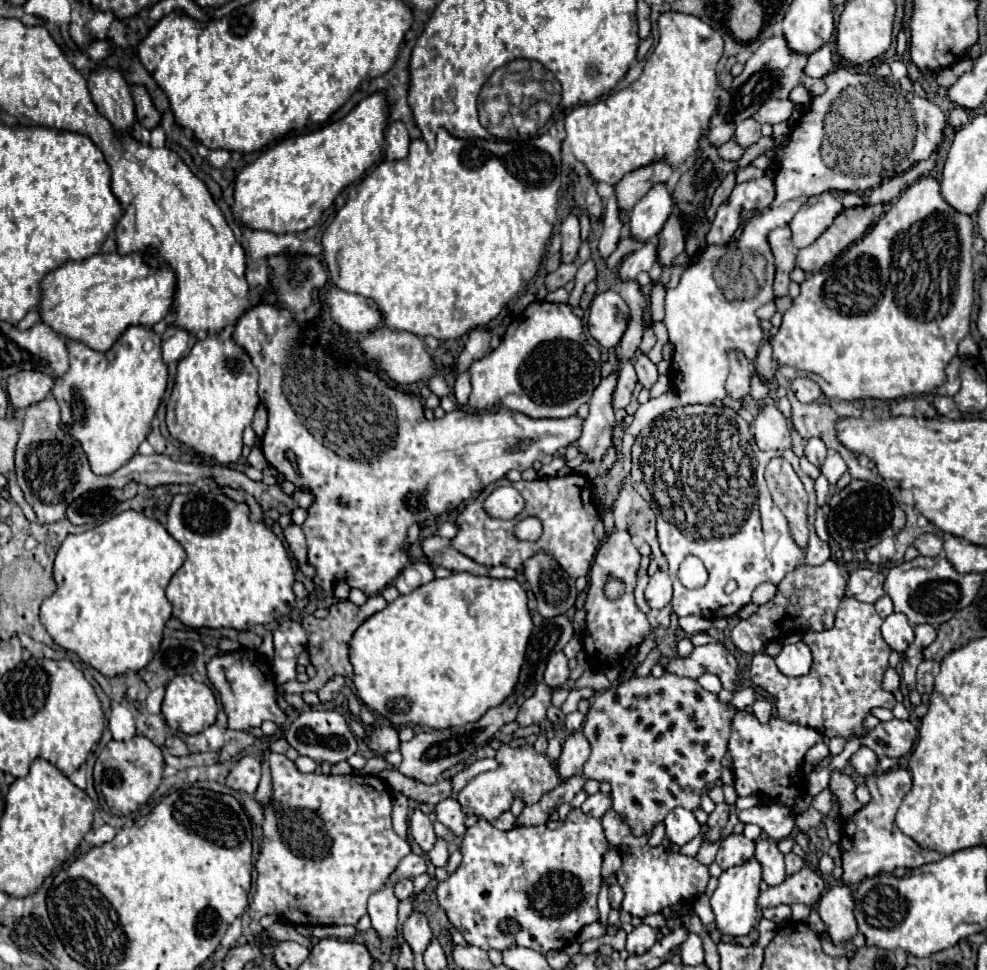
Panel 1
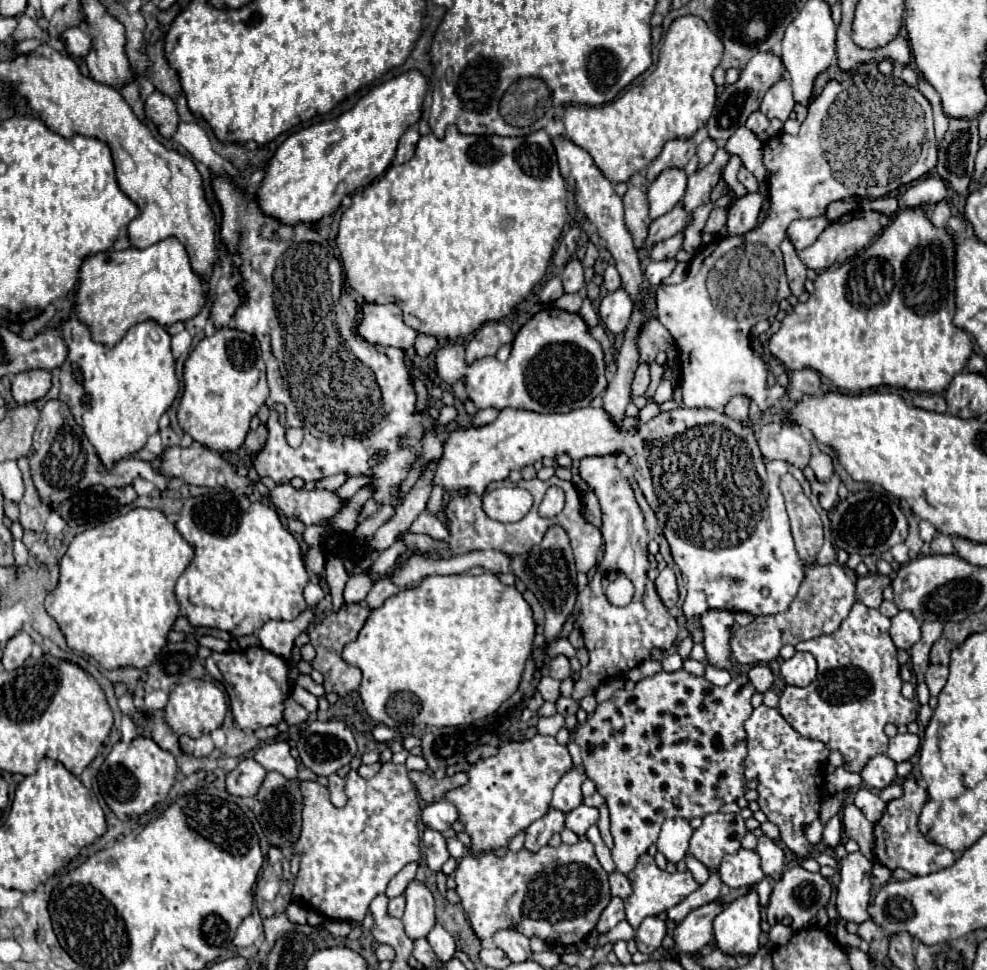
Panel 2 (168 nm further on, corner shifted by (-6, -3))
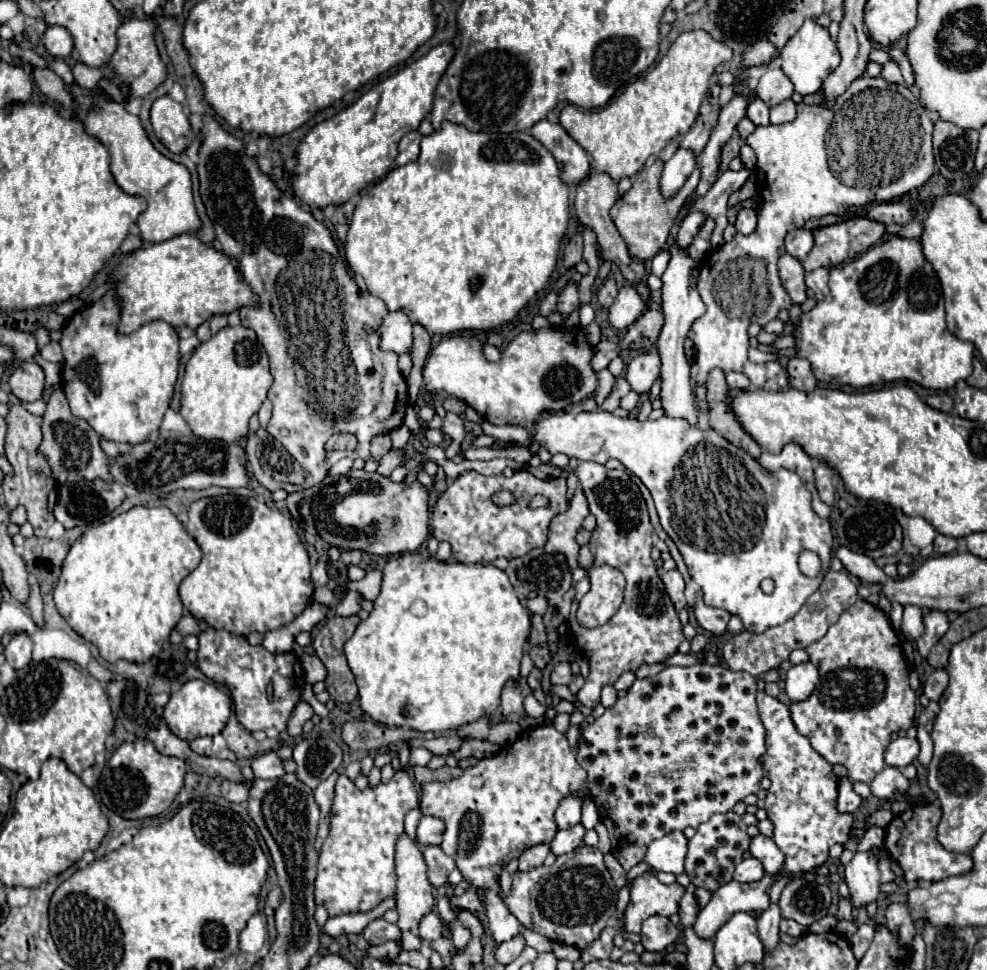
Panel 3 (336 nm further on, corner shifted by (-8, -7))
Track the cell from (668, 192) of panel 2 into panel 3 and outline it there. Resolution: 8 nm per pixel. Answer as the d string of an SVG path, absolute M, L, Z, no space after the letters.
M678 148L674 152L674 156L664 164L664 172L662 172L662 180L660 180L662 194L666 198L674 196L696 166L698 166L698 156L692 150Z

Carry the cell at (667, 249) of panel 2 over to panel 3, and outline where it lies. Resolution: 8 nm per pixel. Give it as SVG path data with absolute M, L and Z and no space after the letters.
M690 212L690 214L686 214L686 218L680 222L680 228L678 228L678 234L676 234L676 242L682 248L688 248L690 242L692 242L692 238L700 232L704 220L706 220L706 216L702 212Z

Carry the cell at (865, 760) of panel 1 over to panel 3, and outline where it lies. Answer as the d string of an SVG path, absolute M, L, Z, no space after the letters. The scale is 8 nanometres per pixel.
M886 766L870 784L870 790L880 800L892 800L896 796L906 794L910 788L910 780L902 776L902 772L894 766Z

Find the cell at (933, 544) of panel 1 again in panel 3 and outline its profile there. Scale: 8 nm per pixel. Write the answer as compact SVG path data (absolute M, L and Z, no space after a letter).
M936 534L936 538L934 538L934 552L936 554L952 554L954 550L956 550L956 538Z

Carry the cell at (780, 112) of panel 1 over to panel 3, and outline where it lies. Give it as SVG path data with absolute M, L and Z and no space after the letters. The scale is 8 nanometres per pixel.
M772 68L772 70L766 70L764 76L760 78L756 96L762 98L772 108L772 106L780 104L782 100L790 98L792 92L794 92L794 84L782 72L782 68Z

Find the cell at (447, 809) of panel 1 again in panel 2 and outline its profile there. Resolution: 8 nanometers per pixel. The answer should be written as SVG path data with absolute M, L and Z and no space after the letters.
M440 800L440 802L428 804L422 810L422 820L428 828L444 832L448 828L448 824L454 824L458 820L458 810L448 800Z

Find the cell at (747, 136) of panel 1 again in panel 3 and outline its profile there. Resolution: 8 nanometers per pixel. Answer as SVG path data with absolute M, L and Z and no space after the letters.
M754 98L752 104L748 104L746 116L748 116L756 126L766 126L766 124L770 124L770 120L768 120L770 108L768 108L760 98Z

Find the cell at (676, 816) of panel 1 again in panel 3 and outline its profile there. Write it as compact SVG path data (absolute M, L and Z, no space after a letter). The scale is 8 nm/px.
M676 830L668 832L660 840L654 840L648 846L644 862L650 864L658 872L670 872L674 876L684 872L684 858L686 858L686 836Z

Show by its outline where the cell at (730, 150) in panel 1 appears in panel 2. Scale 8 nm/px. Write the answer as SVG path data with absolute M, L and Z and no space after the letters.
M738 128L724 144L726 152L740 156L744 168L748 168L758 182L766 182L766 166L762 164L762 140L758 140L750 130Z

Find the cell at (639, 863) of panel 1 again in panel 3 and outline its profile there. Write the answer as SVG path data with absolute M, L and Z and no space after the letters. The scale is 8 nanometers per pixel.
M642 874L634 880L630 902L624 910L626 932L640 932L642 922L654 914L674 916L678 912L684 888L678 884L662 884L652 874Z

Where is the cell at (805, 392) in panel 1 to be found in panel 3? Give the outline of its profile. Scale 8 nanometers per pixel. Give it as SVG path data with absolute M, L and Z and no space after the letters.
M790 358L788 362L788 378L790 384L796 390L804 390L804 392L812 392L816 388L816 378L812 374L812 368L808 364L808 360L804 358Z

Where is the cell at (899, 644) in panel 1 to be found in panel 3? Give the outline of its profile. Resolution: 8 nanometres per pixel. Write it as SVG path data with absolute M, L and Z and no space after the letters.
M904 606L904 620L902 620L902 634L906 636L906 640L914 642L922 636L924 632L924 624L922 624L922 612L916 606Z

